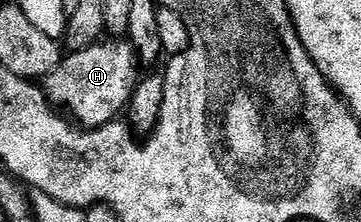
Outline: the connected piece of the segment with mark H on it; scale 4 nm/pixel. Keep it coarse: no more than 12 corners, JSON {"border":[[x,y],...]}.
{"border":[[109,38],[69,52],[43,91],[82,129],[114,123],[137,53]]}

